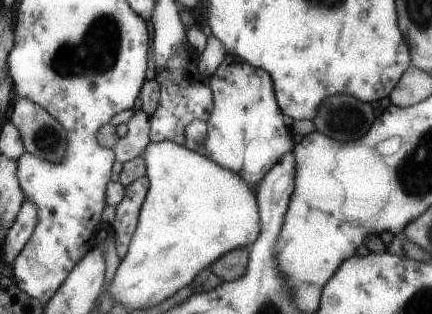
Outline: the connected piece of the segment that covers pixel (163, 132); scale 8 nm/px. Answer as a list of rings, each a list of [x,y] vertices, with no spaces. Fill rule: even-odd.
[[[184,40],[178,46],[177,54],[170,58],[162,70],[158,66],[152,70],[153,76],[160,84],[159,104],[154,114],[150,115],[151,142],[170,141],[184,145],[186,140],[186,126],[193,120],[207,120],[214,108],[213,92],[210,86],[211,77],[202,76],[198,70],[198,56],[191,45]]]

